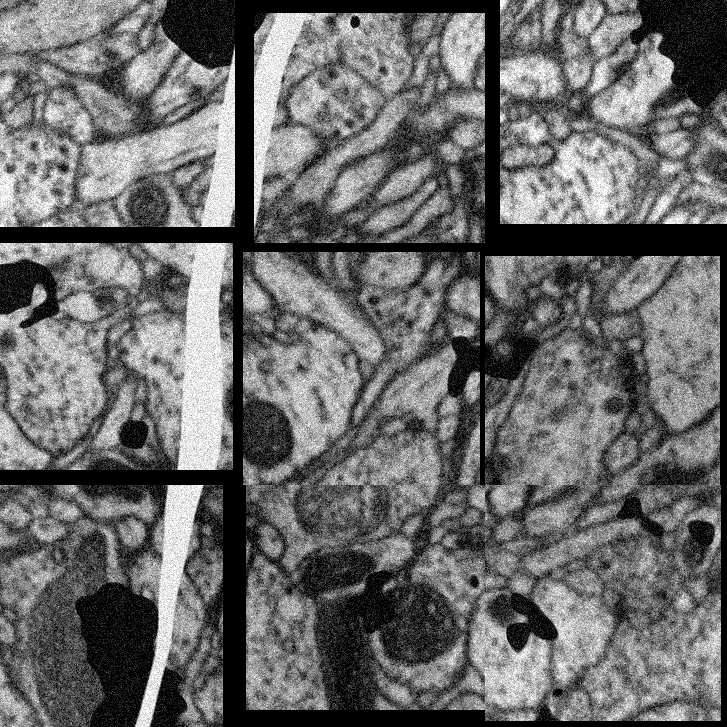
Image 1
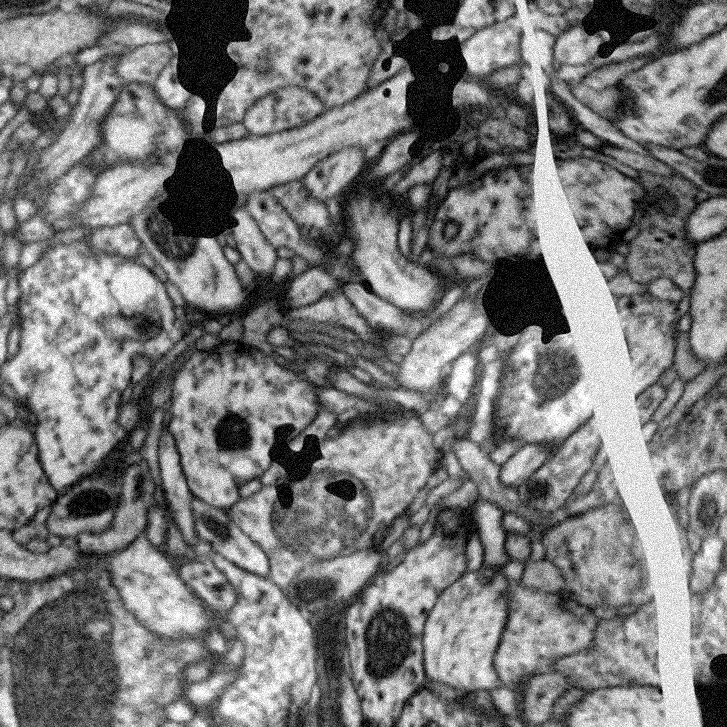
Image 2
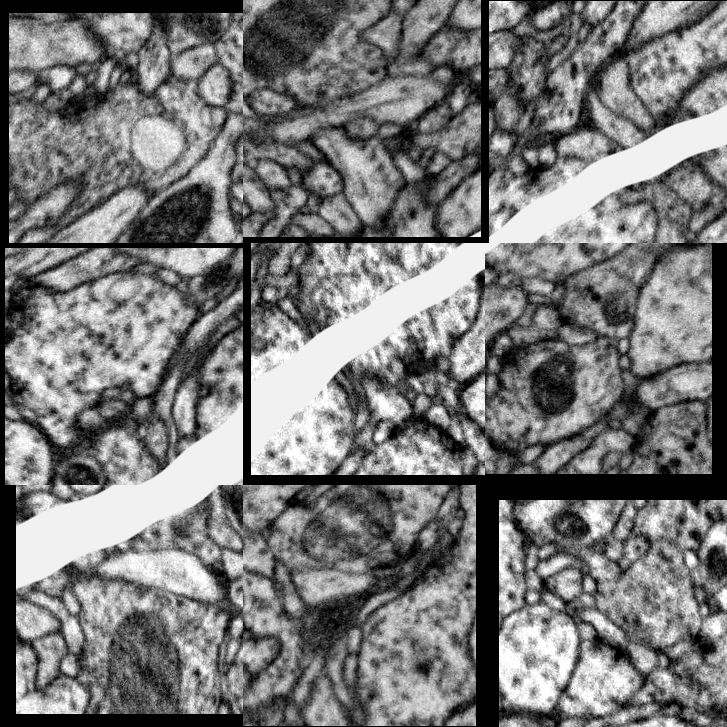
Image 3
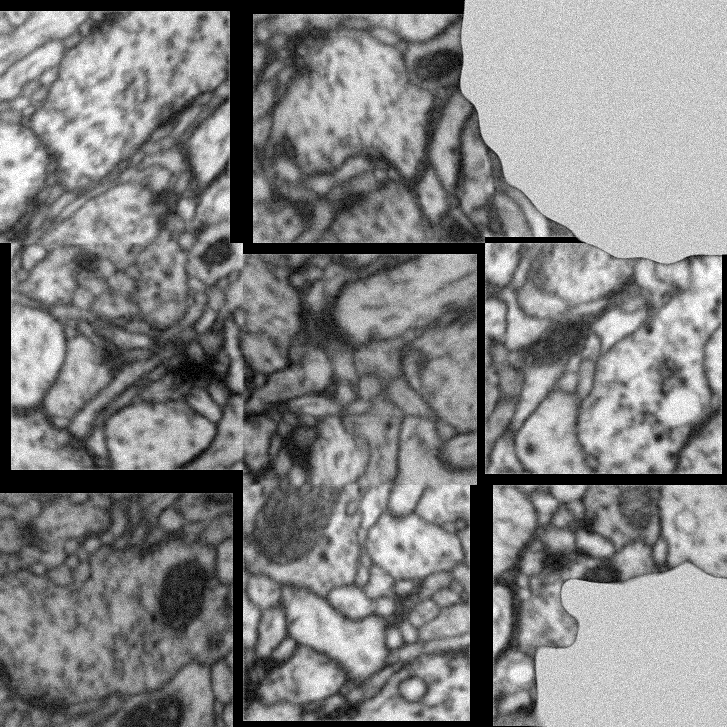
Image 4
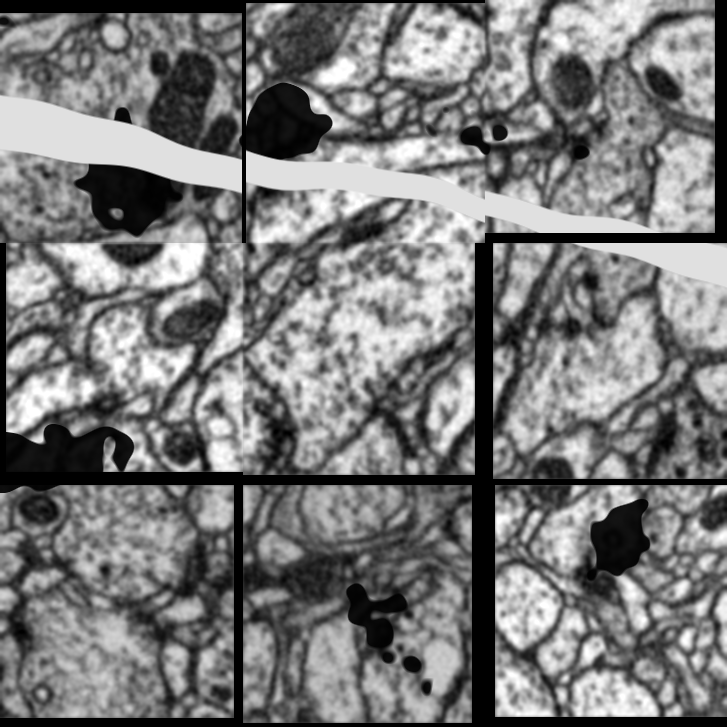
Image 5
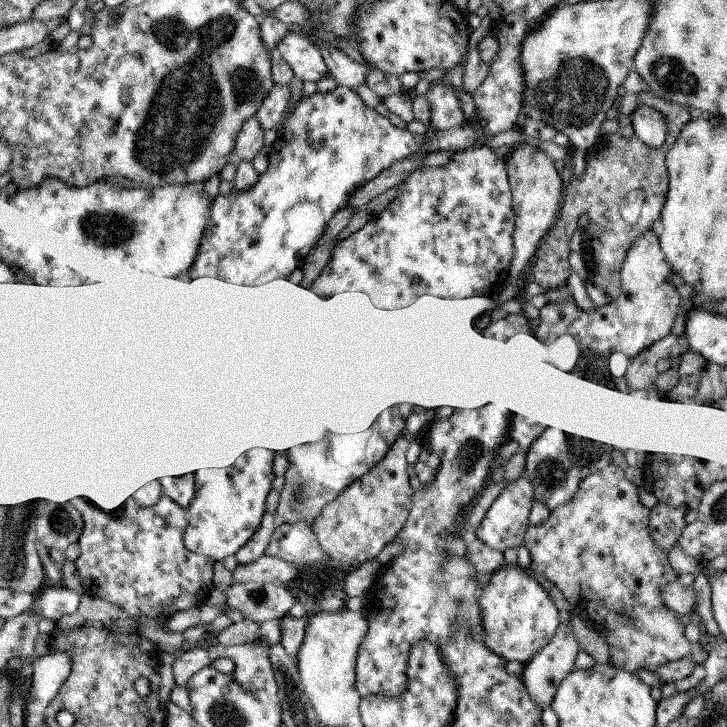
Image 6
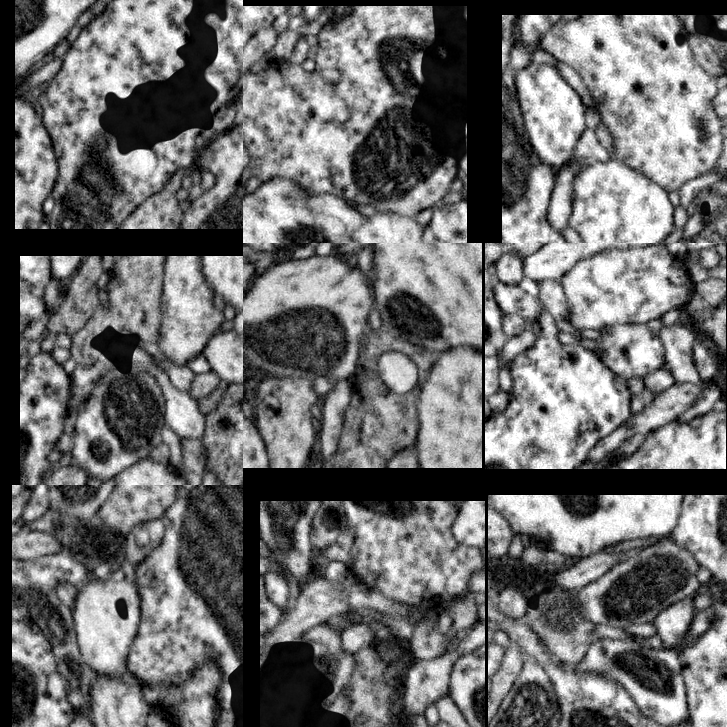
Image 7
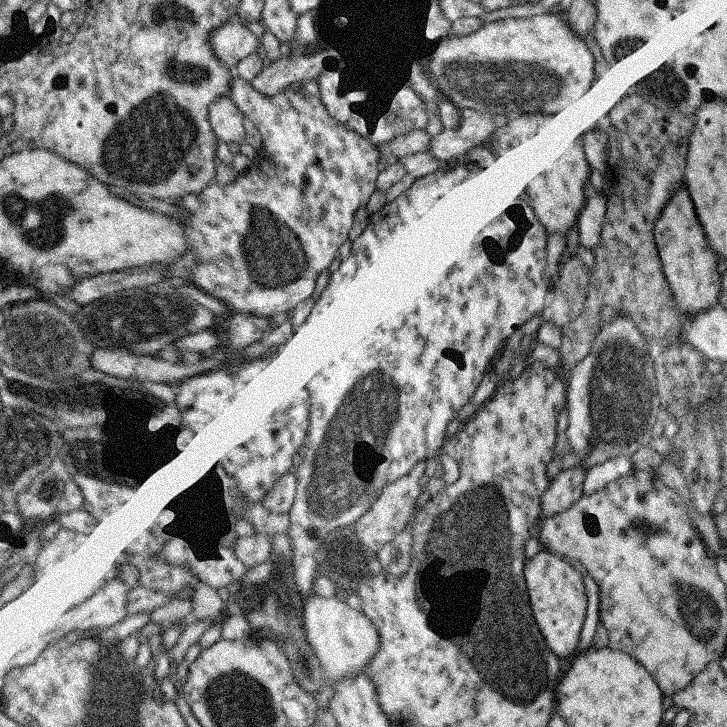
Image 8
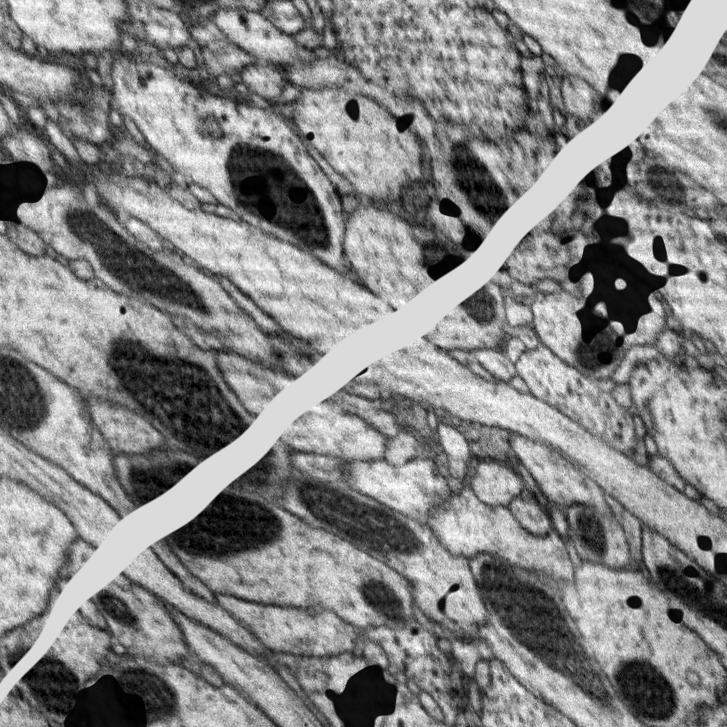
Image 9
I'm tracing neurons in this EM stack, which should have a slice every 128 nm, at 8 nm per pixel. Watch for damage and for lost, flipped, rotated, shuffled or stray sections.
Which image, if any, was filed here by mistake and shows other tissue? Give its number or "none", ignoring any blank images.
9

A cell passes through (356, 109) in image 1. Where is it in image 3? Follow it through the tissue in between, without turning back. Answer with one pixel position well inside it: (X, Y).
(264, 103)

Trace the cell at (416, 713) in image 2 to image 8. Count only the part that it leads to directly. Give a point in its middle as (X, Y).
(464, 661)

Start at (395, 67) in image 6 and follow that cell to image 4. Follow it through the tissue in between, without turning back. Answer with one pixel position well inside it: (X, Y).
(404, 549)

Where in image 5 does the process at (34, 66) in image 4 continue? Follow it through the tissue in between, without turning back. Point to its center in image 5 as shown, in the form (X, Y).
(274, 279)

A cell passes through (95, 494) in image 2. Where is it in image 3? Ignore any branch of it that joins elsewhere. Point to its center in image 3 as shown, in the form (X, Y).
(78, 478)

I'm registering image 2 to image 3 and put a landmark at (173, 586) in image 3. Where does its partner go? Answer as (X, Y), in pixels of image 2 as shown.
(110, 582)

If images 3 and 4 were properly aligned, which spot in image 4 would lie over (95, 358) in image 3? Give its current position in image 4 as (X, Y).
(353, 113)

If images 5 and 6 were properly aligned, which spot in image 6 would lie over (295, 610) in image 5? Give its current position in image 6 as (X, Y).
(294, 630)

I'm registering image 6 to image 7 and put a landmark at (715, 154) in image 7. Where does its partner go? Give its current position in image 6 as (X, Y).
(691, 647)

